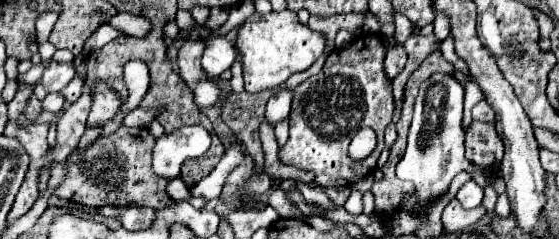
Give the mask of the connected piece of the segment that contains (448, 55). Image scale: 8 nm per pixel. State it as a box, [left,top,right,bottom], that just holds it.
[440,35,458,65]

